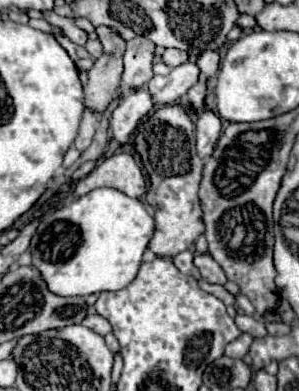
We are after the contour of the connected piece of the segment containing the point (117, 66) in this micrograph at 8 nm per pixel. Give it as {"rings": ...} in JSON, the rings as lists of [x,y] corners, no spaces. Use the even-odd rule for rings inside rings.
{"rings":[[[98,26],[96,34],[104,46],[104,52],[88,70],[88,82],[84,86],[84,94],[86,94],[86,108],[90,108],[96,114],[102,114],[108,108],[108,104],[116,98],[114,94],[124,70],[122,56],[126,42],[108,26]]]}

